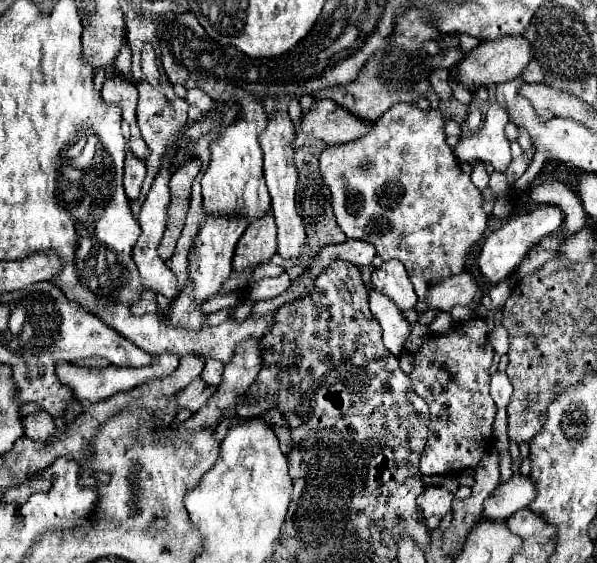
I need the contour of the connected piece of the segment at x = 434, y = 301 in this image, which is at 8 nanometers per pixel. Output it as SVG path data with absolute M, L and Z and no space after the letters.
M458 273L456 277L448 277L434 285L428 291L428 307L450 311L454 305L472 305L476 297L482 295L482 289L472 279L470 273Z

